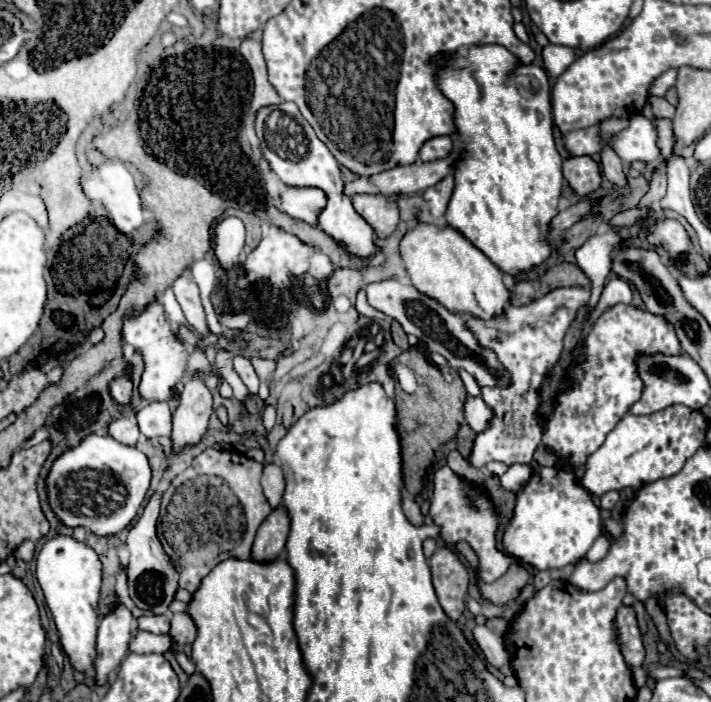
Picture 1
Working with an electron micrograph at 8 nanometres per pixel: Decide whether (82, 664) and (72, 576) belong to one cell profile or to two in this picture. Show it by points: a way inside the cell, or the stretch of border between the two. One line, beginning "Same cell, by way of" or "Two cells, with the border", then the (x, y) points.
Same cell, by way of (78, 617)

